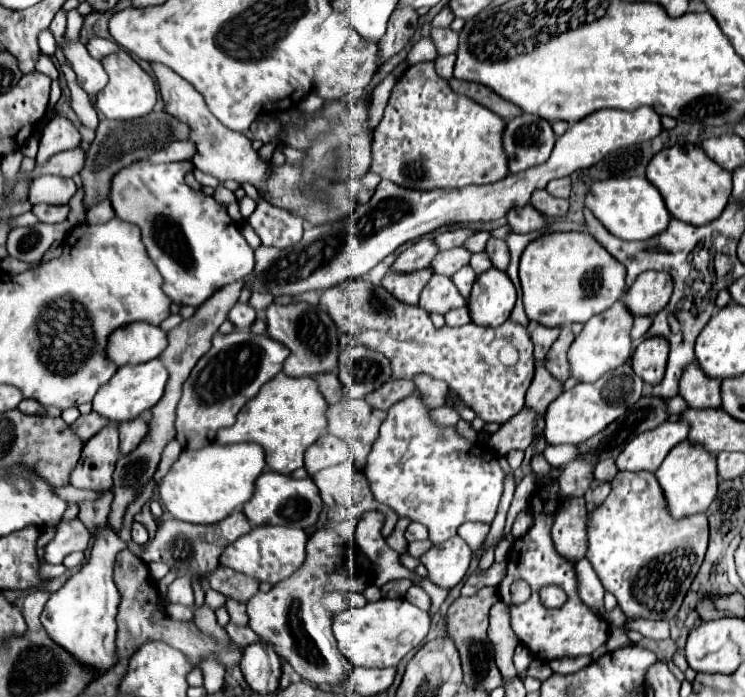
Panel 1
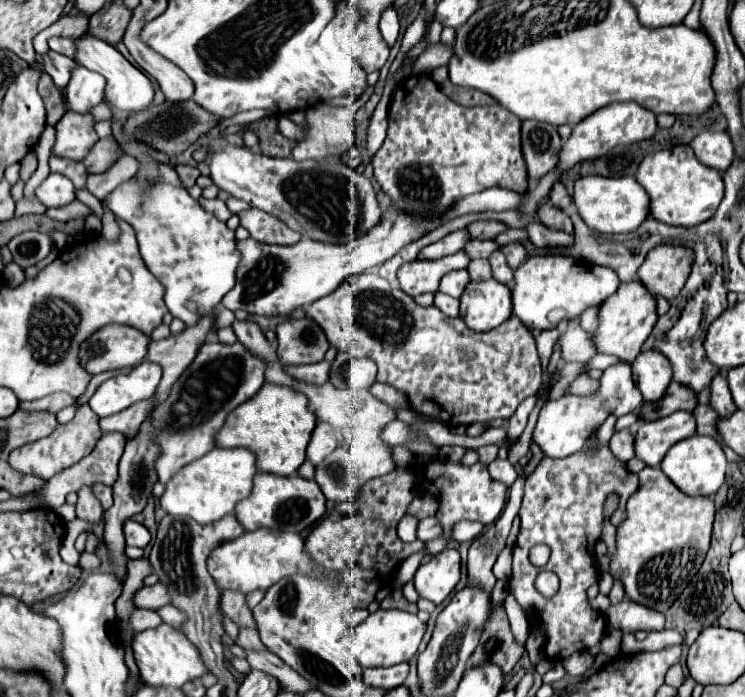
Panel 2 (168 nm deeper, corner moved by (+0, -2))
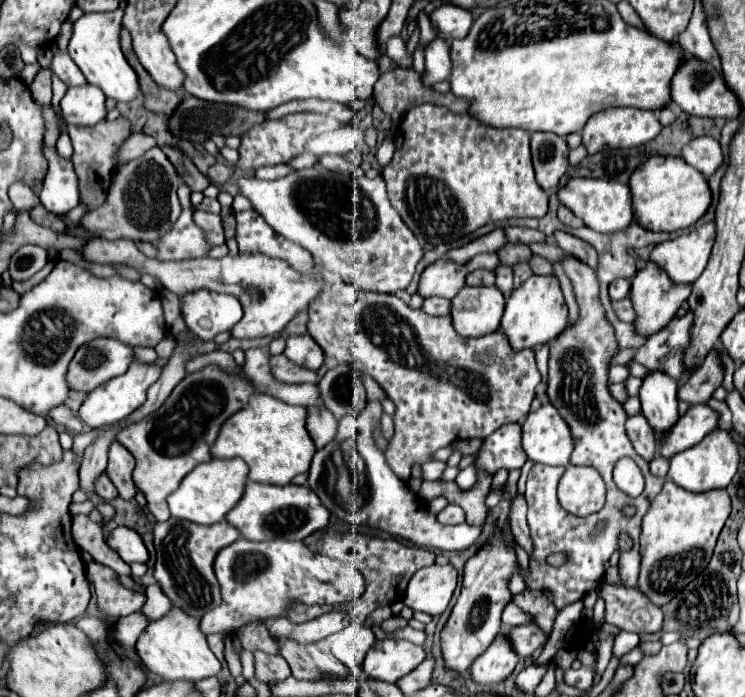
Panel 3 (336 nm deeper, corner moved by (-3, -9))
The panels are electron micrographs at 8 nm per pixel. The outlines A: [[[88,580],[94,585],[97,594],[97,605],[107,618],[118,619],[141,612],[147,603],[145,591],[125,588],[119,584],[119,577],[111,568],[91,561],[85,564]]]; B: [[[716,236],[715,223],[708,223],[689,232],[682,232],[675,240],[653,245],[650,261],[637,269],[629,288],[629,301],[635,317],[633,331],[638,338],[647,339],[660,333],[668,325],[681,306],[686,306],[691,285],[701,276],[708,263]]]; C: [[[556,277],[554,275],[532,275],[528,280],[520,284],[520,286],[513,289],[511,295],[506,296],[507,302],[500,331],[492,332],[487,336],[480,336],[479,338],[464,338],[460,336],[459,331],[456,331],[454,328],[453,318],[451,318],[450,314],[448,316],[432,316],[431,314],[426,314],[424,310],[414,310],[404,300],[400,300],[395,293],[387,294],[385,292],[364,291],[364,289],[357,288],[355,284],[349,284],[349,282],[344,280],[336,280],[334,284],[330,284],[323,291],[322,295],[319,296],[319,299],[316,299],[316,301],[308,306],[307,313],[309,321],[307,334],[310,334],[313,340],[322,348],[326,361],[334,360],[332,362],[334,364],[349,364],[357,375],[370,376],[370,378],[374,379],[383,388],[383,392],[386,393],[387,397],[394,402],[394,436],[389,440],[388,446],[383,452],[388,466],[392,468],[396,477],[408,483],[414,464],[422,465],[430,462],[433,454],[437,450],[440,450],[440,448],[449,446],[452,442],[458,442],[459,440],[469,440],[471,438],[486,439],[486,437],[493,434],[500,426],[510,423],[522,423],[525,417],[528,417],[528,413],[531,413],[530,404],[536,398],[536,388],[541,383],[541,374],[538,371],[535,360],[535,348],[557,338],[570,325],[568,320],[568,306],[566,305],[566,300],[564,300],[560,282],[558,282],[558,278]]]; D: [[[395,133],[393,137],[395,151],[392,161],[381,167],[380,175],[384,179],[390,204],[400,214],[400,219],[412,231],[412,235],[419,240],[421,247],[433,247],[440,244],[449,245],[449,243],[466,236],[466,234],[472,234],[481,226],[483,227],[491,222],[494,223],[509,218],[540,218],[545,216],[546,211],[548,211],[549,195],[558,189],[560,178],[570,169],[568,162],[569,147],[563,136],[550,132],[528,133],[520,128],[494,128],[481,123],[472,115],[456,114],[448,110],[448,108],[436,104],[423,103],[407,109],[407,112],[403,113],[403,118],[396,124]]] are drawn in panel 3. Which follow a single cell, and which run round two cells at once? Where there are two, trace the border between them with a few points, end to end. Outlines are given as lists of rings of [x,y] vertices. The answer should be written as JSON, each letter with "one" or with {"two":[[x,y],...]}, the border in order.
{"A":"one","B":{"two":[[650,261],[674,283],[690,285]]},"C":{"two":[[500,331],[507,337],[509,343],[514,348],[523,349],[529,347],[534,349]]},"D":{"two":[[531,133],[529,145],[534,179],[549,194]]}}

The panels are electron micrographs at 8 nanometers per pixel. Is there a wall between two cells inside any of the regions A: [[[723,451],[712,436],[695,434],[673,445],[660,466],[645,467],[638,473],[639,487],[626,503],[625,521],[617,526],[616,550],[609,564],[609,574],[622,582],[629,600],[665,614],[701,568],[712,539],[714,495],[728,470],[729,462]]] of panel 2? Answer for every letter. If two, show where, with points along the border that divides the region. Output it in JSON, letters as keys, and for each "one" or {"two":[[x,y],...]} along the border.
{"A":{"two":[[660,466],[659,468],[662,472],[686,494],[691,496],[713,496]]}}

